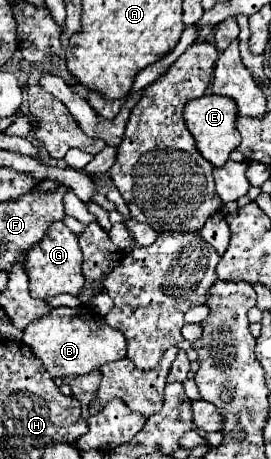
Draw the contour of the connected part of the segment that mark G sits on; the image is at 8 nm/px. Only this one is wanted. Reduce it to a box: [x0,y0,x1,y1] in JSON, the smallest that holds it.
[25,223,85,299]

